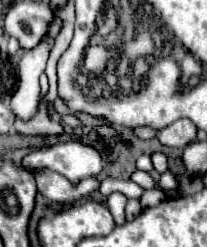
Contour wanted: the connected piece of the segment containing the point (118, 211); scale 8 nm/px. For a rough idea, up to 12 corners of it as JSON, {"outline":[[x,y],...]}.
{"outline":[[112,192],[108,196],[108,210],[118,226],[124,220],[124,206],[128,202],[124,194]]}

